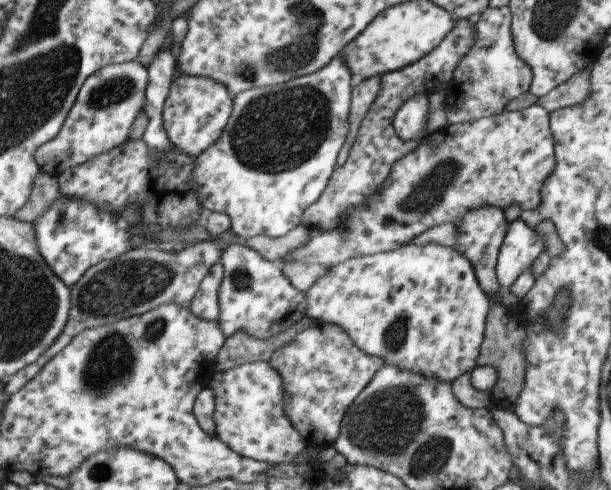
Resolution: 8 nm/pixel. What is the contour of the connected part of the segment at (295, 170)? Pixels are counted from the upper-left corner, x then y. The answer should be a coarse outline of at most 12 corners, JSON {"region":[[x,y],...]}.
{"region":[[342,56],[237,93],[192,187],[244,240],[325,190],[350,129]]}

